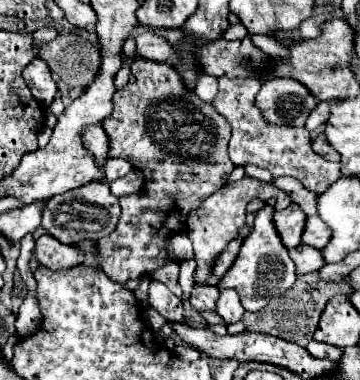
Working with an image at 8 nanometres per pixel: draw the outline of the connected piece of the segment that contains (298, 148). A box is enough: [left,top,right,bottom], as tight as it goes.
[213,78,341,192]

